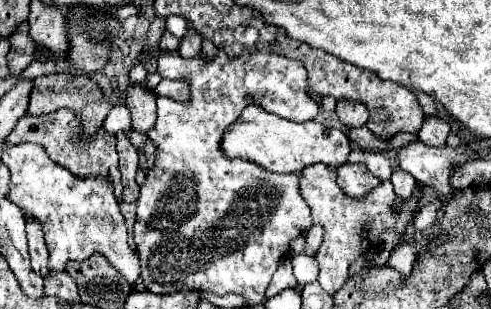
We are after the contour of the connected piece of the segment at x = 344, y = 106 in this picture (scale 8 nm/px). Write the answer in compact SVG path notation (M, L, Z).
M338 101L336 105L336 115L342 121L344 127L364 127L368 121L368 109L362 103L354 103L354 101Z

